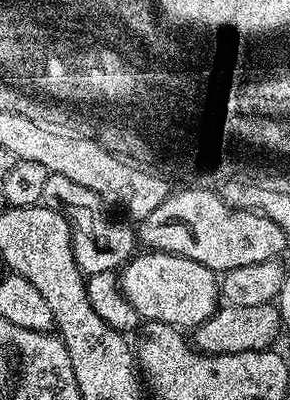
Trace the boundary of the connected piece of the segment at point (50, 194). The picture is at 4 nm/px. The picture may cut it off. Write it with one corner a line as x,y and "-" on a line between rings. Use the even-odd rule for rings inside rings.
50,174
47,183
43,186
42,201
49,206
63,206
63,211
68,218
73,230
74,237
85,244
90,244
93,248
74,247
75,262
79,270
84,272
86,277
91,274
103,274
104,272
117,272
122,266
129,263
138,247
139,240
128,228
130,225
116,224
108,216
107,205
104,200
100,200
94,192
87,190
87,186
78,186
71,182
71,178
63,178
63,174
-
65,204
65,205
61,205

